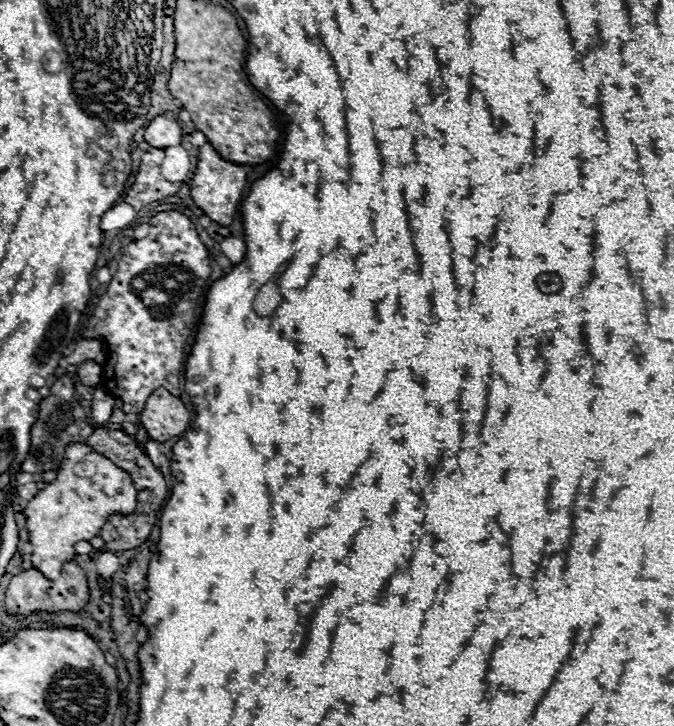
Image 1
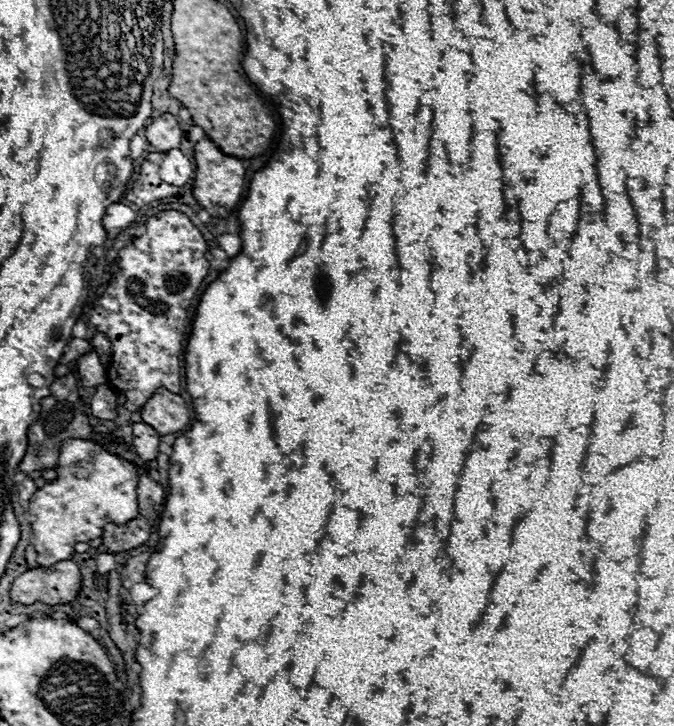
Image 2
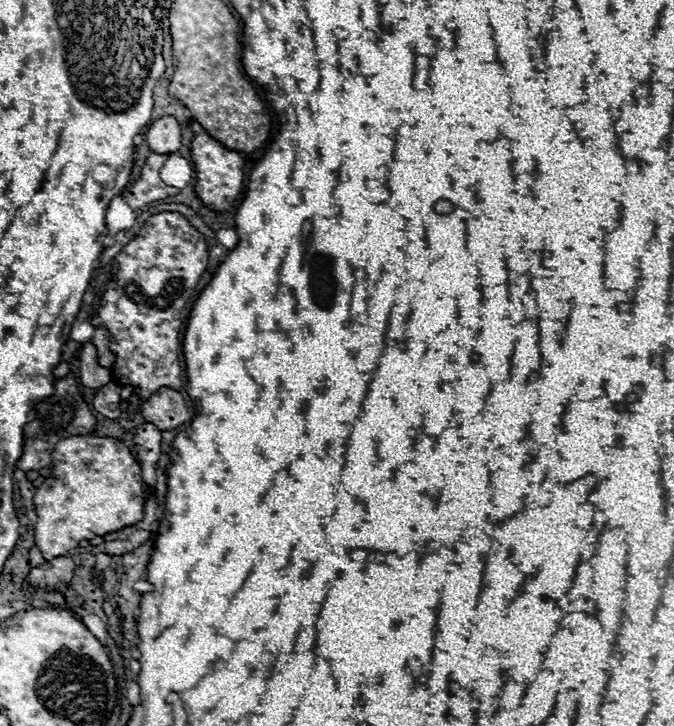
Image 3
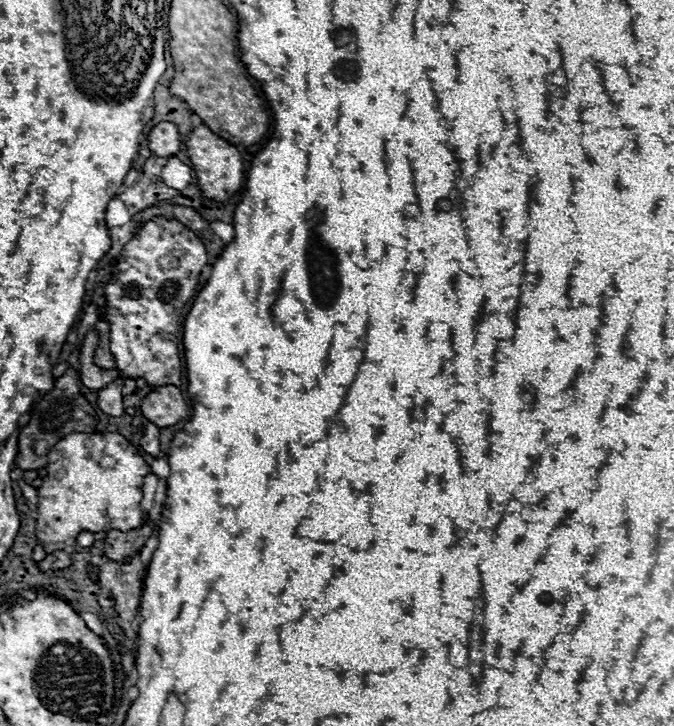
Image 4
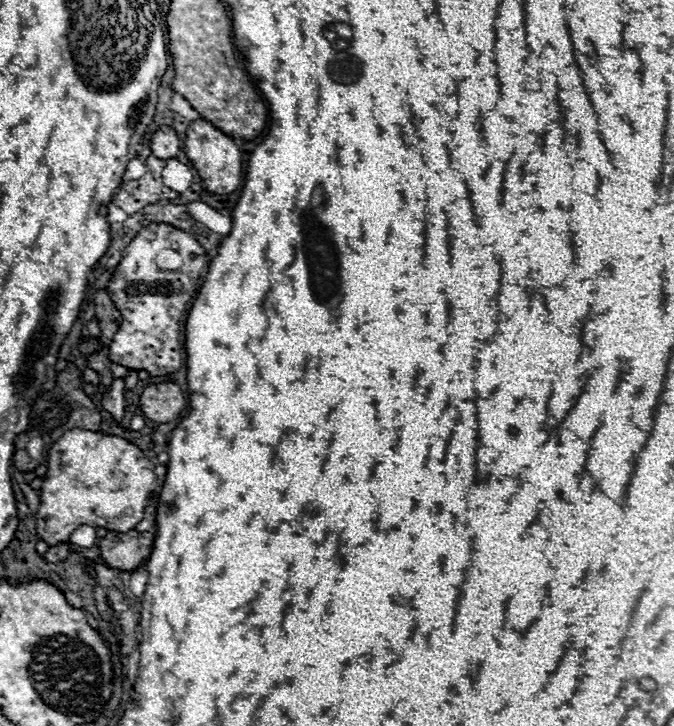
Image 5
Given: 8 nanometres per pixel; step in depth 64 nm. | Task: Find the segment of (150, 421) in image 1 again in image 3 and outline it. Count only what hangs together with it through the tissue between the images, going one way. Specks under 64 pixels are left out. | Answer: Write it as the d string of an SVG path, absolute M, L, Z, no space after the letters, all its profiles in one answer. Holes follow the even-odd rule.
M166 386L158 388L158 392L144 400L140 412L144 420L154 424L158 430L174 430L192 418L184 404L182 394Z

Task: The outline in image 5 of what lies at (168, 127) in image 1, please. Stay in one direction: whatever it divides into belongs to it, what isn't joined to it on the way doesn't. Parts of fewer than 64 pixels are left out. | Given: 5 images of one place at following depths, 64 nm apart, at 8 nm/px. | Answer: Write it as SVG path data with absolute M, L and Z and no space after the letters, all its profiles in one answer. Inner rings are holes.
M160 126L160 128L162 128L162 130L158 130L158 132L154 134L152 144L150 144L152 154L158 156L160 160L176 158L178 152L180 152L180 148L182 148L182 142L180 142L178 134L176 134L172 128L168 128L168 126Z

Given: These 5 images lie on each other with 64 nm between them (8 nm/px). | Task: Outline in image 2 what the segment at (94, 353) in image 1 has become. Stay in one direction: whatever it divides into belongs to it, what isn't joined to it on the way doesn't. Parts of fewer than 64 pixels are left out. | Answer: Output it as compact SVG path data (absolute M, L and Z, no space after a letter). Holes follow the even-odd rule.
M74 338L74 340L70 340L70 344L68 344L68 351L63 354L61 362L67 363L70 362L70 360L78 360L78 358L80 358L86 350L92 350L90 342Z

